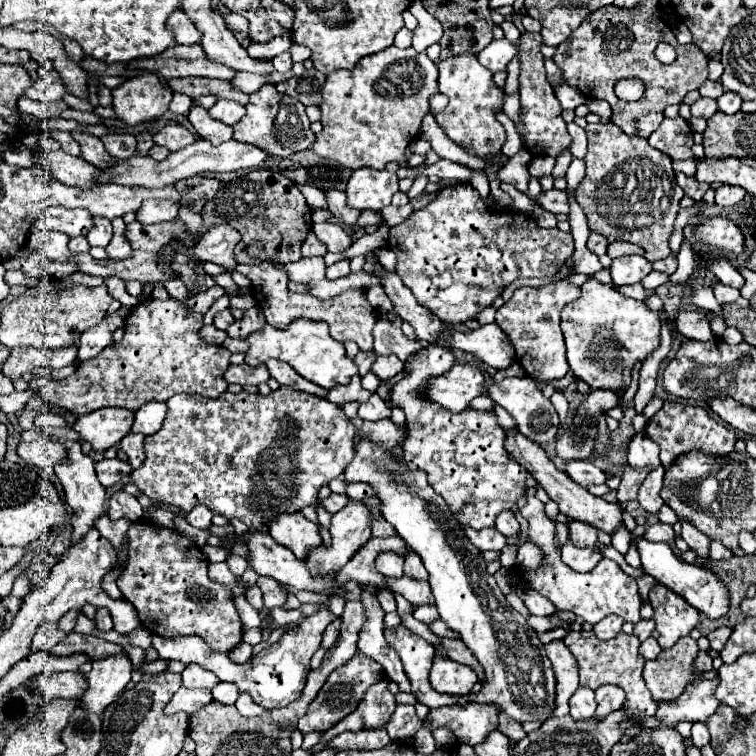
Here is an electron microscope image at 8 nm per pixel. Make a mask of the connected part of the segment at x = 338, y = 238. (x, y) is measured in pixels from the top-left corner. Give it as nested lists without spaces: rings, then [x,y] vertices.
[[[336,222],[314,224],[312,232],[316,234],[316,238],[320,242],[324,242],[328,246],[328,252],[344,252],[352,244],[350,234],[344,228],[340,228]]]

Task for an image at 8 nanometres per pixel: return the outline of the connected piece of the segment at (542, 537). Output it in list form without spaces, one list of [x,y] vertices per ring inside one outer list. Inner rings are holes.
[[[534,498],[534,502],[526,502],[524,518],[528,520],[528,526],[530,526],[528,528],[528,542],[536,544],[542,550],[544,558],[542,558],[542,564],[540,564],[538,570],[520,570],[518,568],[518,572],[516,572],[516,582],[518,584],[524,584],[524,586],[532,588],[532,590],[540,592],[546,598],[552,598],[552,604],[558,610],[570,610],[570,612],[582,616],[592,626],[596,622],[600,622],[602,618],[606,618],[608,614],[616,614],[616,616],[624,618],[630,624],[636,624],[640,620],[642,600],[638,596],[636,580],[630,578],[628,574],[624,574],[616,562],[612,562],[608,558],[602,558],[598,562],[598,566],[592,570],[592,576],[578,574],[560,560],[560,546],[558,546],[556,526],[546,516],[544,504],[538,498]]]

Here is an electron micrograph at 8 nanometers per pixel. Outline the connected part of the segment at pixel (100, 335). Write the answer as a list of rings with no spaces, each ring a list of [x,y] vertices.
[[[110,312],[102,318],[102,322],[94,328],[88,328],[82,338],[80,338],[80,346],[78,346],[78,360],[84,362],[88,358],[94,358],[96,354],[100,354],[106,346],[112,344],[112,334],[114,330],[124,326],[124,318],[118,312]]]

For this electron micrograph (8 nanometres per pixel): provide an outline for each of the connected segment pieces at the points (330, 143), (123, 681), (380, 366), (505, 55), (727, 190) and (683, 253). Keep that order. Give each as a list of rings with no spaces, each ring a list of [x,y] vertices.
[[[390,46],[374,56],[364,56],[352,70],[338,70],[326,76],[322,86],[322,132],[316,136],[314,152],[322,158],[330,158],[344,168],[374,168],[382,170],[388,162],[396,162],[400,168],[410,168],[406,158],[406,146],[418,136],[424,114],[430,108],[430,96],[438,92],[438,66],[414,48],[400,50]]]
[[[122,648],[120,652],[92,662],[92,672],[88,674],[88,690],[82,698],[88,712],[104,712],[108,704],[116,700],[116,696],[130,682],[132,664],[128,652]]]
[[[378,356],[378,360],[372,364],[372,372],[380,378],[380,380],[388,380],[394,378],[398,372],[404,370],[404,364],[396,358],[396,356]]]
[[[492,40],[480,54],[478,60],[490,70],[490,72],[502,72],[506,70],[508,62],[514,58],[516,48],[508,40]]]
[[[718,186],[716,188],[716,204],[718,206],[734,206],[744,198],[746,190],[738,186]]]
[[[684,240],[682,246],[680,246],[680,252],[678,252],[678,270],[670,276],[672,284],[682,284],[682,282],[686,282],[686,280],[692,276],[694,268],[696,268],[694,250],[692,250],[690,242]]]

